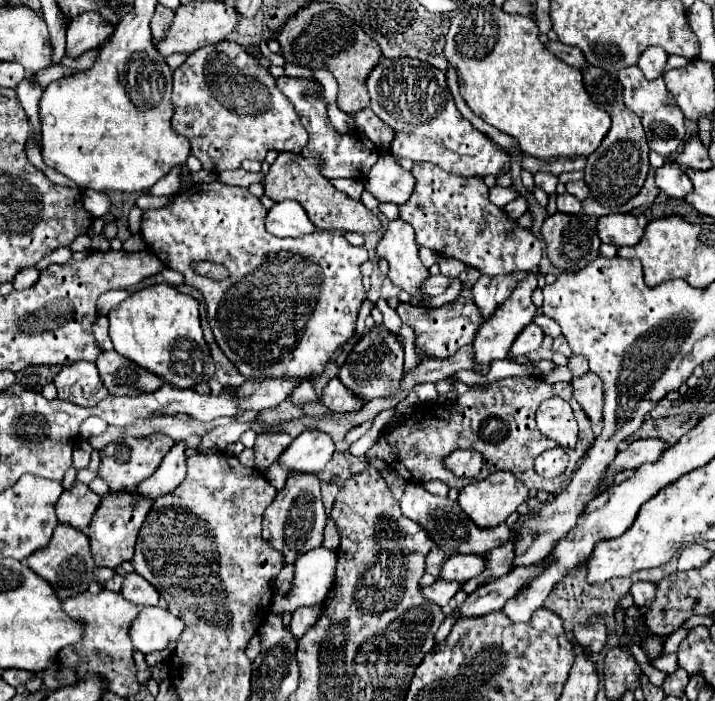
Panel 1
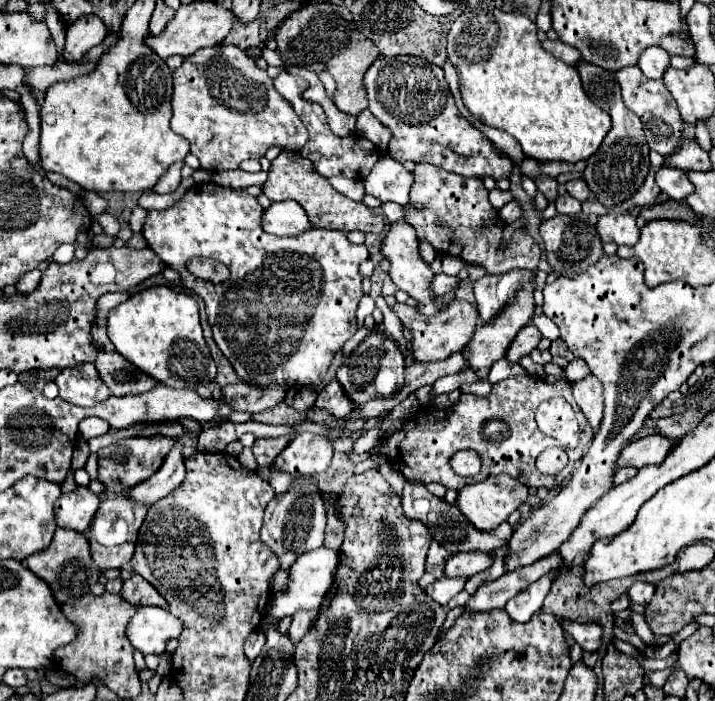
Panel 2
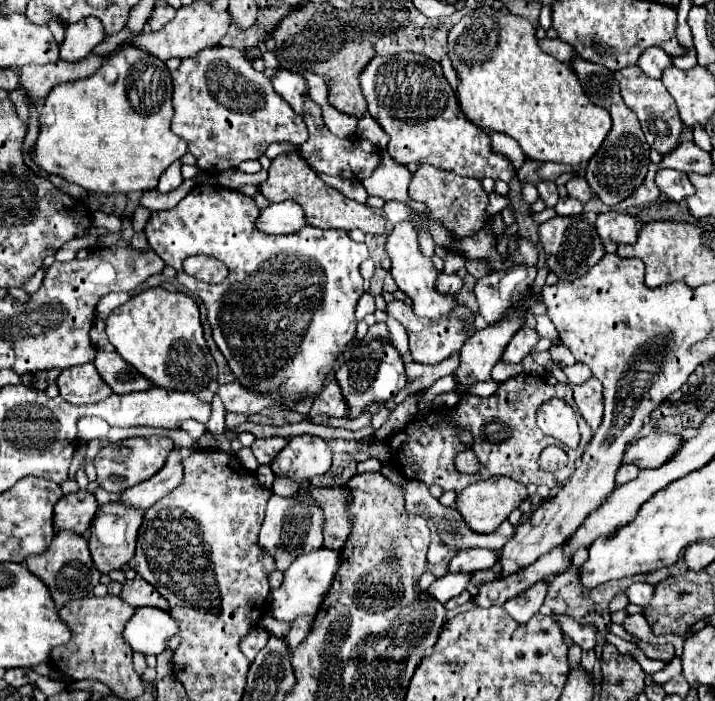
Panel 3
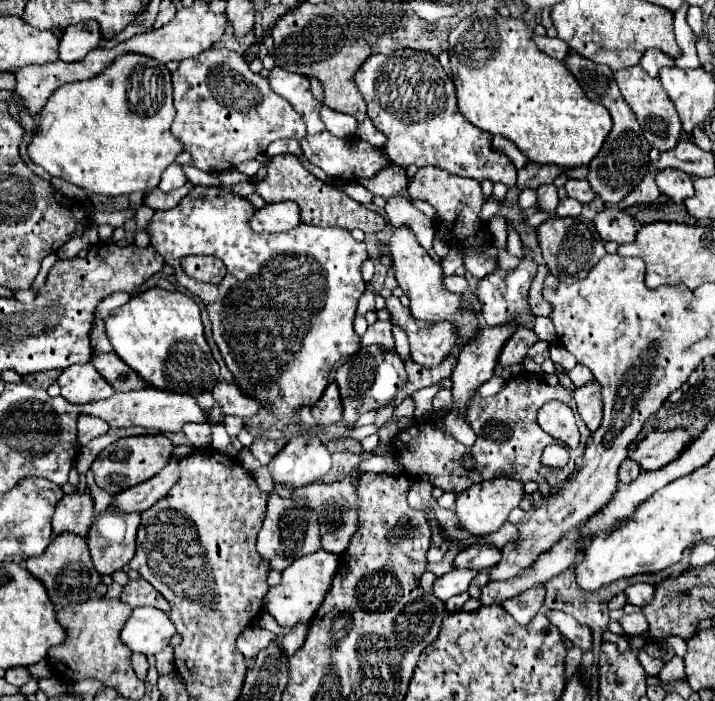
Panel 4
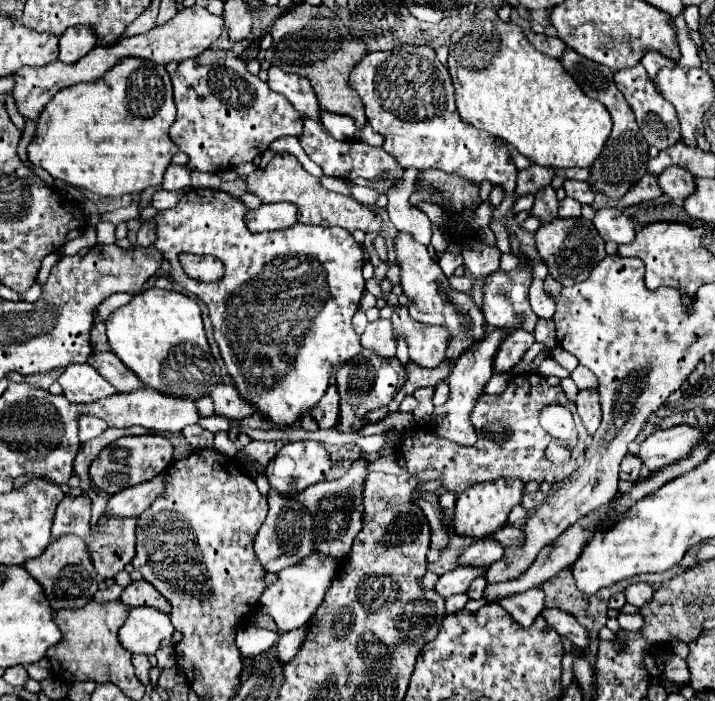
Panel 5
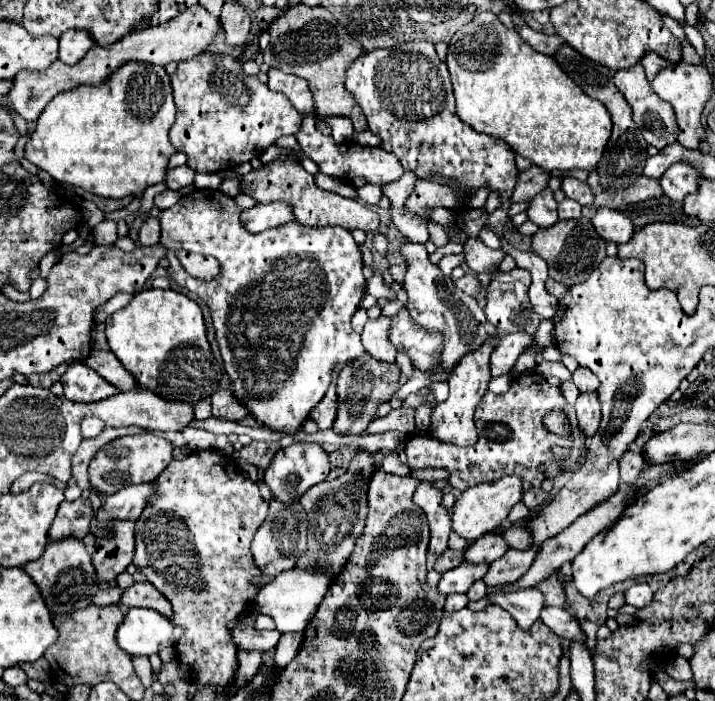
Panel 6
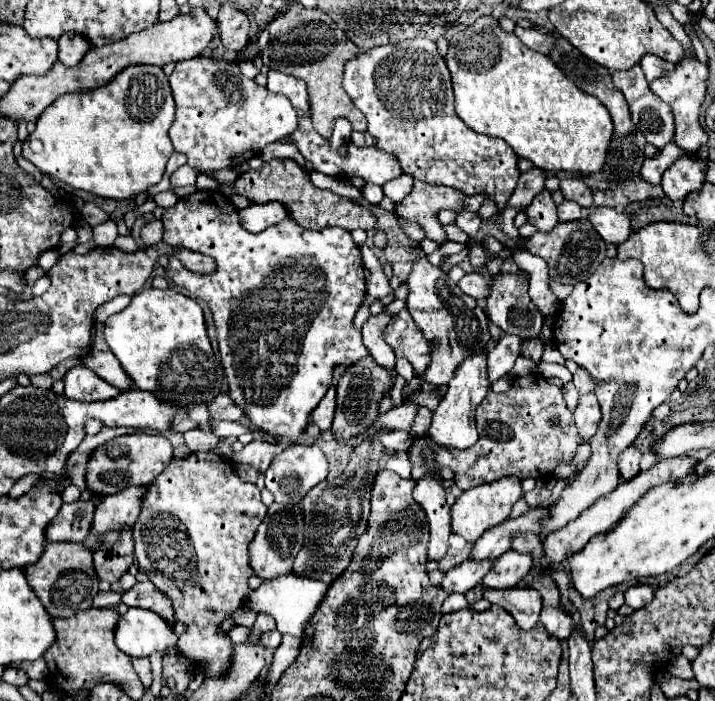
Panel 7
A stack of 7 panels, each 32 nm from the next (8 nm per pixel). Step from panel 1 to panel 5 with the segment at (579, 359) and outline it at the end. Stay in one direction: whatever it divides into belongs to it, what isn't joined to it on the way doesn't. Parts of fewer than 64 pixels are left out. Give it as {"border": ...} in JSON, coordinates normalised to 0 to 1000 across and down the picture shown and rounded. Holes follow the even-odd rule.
{"border":[[[808,522],[800,534],[797,534],[797,539],[806,545],[806,551],[811,553],[811,556],[828,556],[828,553],[836,553],[836,542],[834,542],[834,536],[822,528],[822,525],[817,525],[817,522]]]}

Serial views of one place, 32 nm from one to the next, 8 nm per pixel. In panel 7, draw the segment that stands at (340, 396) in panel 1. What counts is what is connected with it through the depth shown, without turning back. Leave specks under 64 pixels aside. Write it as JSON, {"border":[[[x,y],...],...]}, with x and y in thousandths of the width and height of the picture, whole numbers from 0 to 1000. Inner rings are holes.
{"border":[[[462,551],[453,571],[448,571],[448,576],[442,579],[442,588],[436,588],[436,602],[448,613],[459,613],[464,608],[467,585],[470,585],[470,556],[467,556],[467,551]]]}

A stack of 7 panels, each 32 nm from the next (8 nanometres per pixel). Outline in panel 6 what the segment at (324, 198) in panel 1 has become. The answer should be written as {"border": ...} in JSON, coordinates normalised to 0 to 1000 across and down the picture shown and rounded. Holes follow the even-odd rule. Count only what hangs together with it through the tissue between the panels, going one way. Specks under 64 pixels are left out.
{"border":[[[397,223],[397,225],[386,225],[378,234],[369,234],[361,243],[352,243],[347,248],[338,251],[336,257],[336,271],[350,277],[358,288],[364,291],[375,291],[375,288],[386,288],[394,285],[400,291],[408,294],[414,317],[420,317],[422,322],[434,322],[434,325],[450,325],[450,322],[478,322],[484,328],[509,328],[509,331],[526,331],[531,311],[523,300],[517,300],[515,294],[503,291],[501,285],[492,282],[478,282],[467,274],[456,274],[448,271],[439,262],[436,248],[431,248],[422,234],[411,225],[411,223]]]}

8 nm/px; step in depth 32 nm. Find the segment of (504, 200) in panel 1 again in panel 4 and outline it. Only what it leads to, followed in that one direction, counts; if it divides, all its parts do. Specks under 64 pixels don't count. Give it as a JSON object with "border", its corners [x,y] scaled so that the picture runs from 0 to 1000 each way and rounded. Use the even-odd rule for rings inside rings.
{"border":[[[688,280],[681,284],[674,294],[673,304],[671,304],[671,317],[680,321],[685,312],[694,307],[694,302],[699,300],[699,288],[691,288],[688,285]]]}

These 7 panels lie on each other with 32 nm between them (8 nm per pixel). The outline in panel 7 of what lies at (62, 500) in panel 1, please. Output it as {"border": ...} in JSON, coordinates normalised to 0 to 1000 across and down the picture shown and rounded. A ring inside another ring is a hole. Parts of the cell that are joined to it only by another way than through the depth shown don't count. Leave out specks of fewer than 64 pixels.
{"border":[[[106,713],[87,719],[81,736],[64,753],[67,773],[117,773],[129,750],[131,719]]]}

